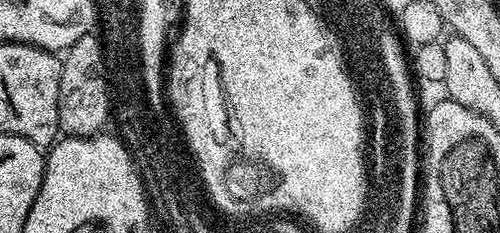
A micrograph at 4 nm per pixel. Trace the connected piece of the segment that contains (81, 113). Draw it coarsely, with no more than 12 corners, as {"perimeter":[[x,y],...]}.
{"perimeter":[[78,37],[62,55],[60,129],[99,135],[110,123],[104,44]]}

